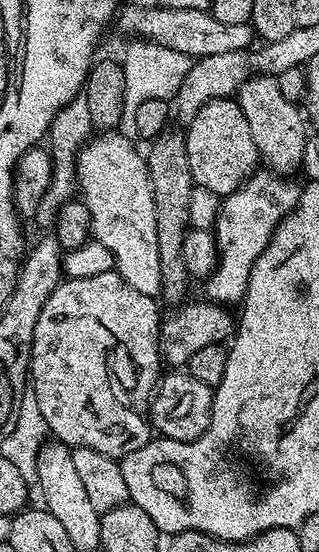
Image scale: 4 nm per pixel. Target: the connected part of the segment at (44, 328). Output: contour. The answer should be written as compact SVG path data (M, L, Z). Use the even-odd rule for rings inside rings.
M113 270L108 273L97 274L88 278L65 278L46 298L46 306L42 306L42 314L38 314L38 326L34 326L34 342L32 343L32 363L30 365L30 386L38 398L38 410L42 410L42 418L46 418L46 426L49 433L59 443L67 444L69 448L89 448L98 450L98 454L106 454L123 458L130 455L134 450L146 446L153 439L154 429L149 417L145 415L149 411L150 401L155 393L156 385L162 379L162 353L160 350L160 325L162 323L161 305L157 297L147 296L134 290L130 282L121 278L120 273Z

